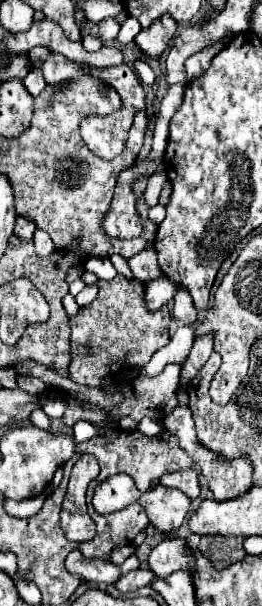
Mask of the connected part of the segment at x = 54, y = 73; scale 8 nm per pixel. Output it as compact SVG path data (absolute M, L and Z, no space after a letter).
M44 62L42 74L48 84L60 84L78 76L86 76L84 64L72 64L72 62Z

